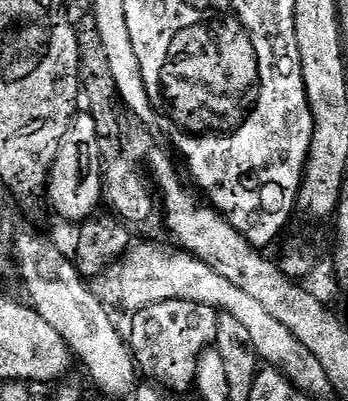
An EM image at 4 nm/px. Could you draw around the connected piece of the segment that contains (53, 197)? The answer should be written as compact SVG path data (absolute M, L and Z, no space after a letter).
M81 114L74 119L67 134L61 139L53 168L49 172L47 200L65 220L84 222L98 211L103 204L103 163L96 138L96 124L89 114Z

